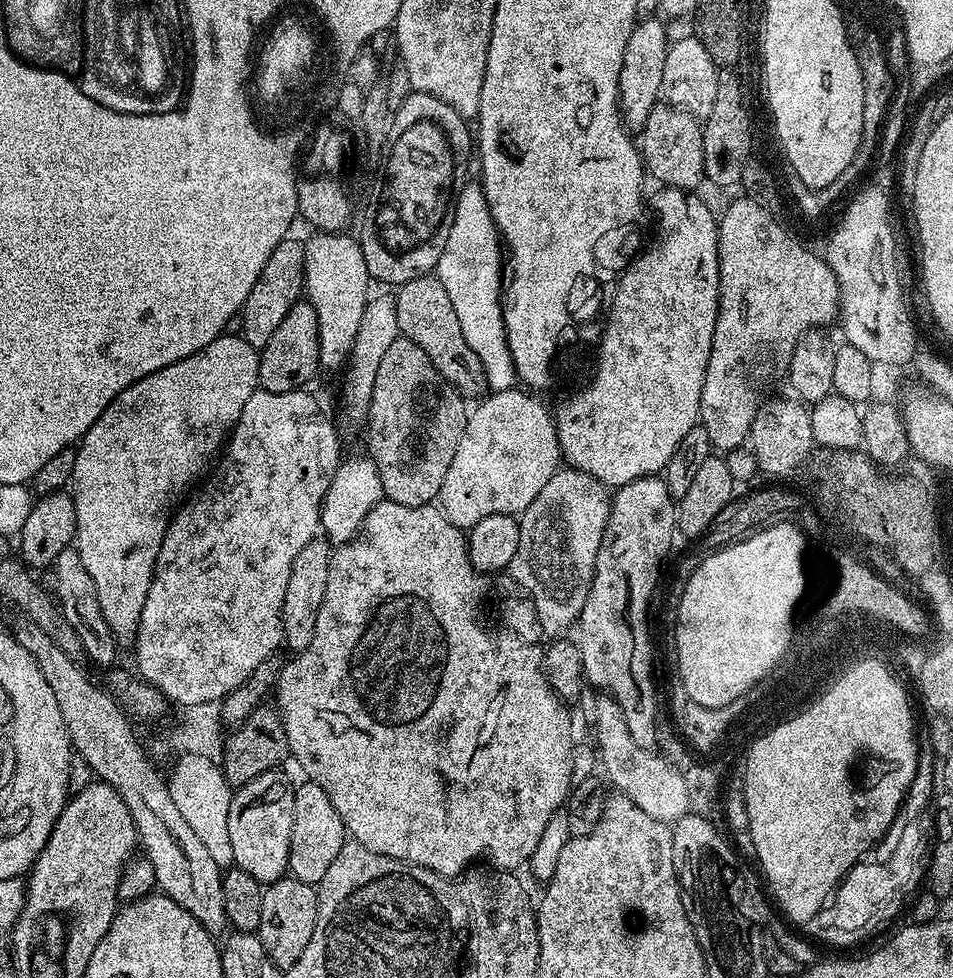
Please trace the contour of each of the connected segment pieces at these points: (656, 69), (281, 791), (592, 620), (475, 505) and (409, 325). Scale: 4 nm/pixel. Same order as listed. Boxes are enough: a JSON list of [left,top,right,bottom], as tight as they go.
[[620,18,670,129],[229,770,296,886],[578,475,678,748],[438,387,562,530],[394,274,489,398]]

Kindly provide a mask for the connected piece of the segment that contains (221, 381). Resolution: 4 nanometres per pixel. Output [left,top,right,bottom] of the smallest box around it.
[70,334,259,645]

